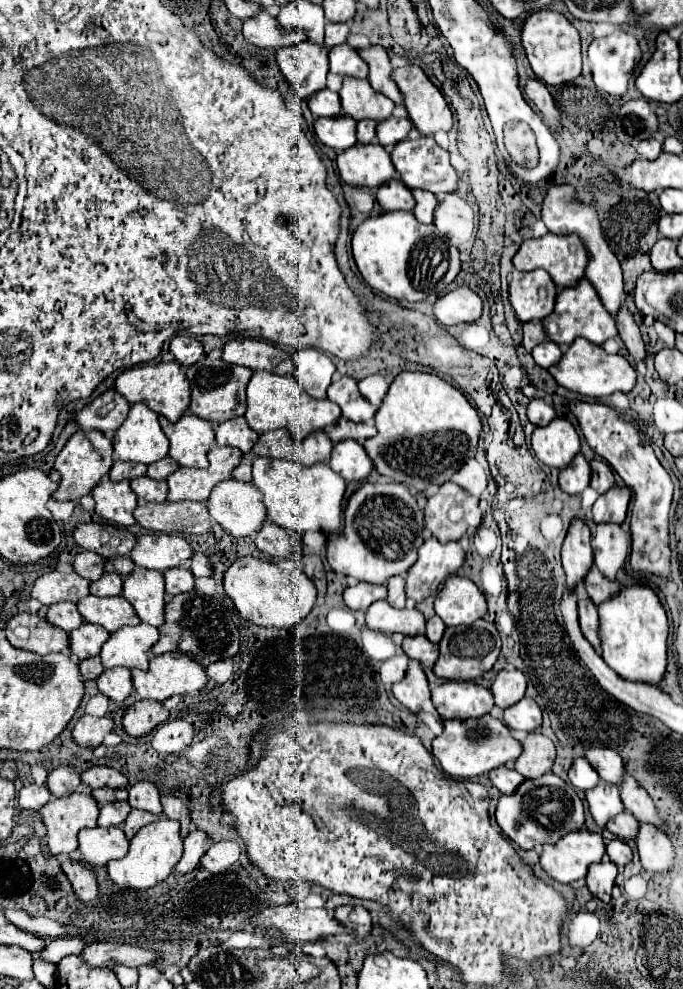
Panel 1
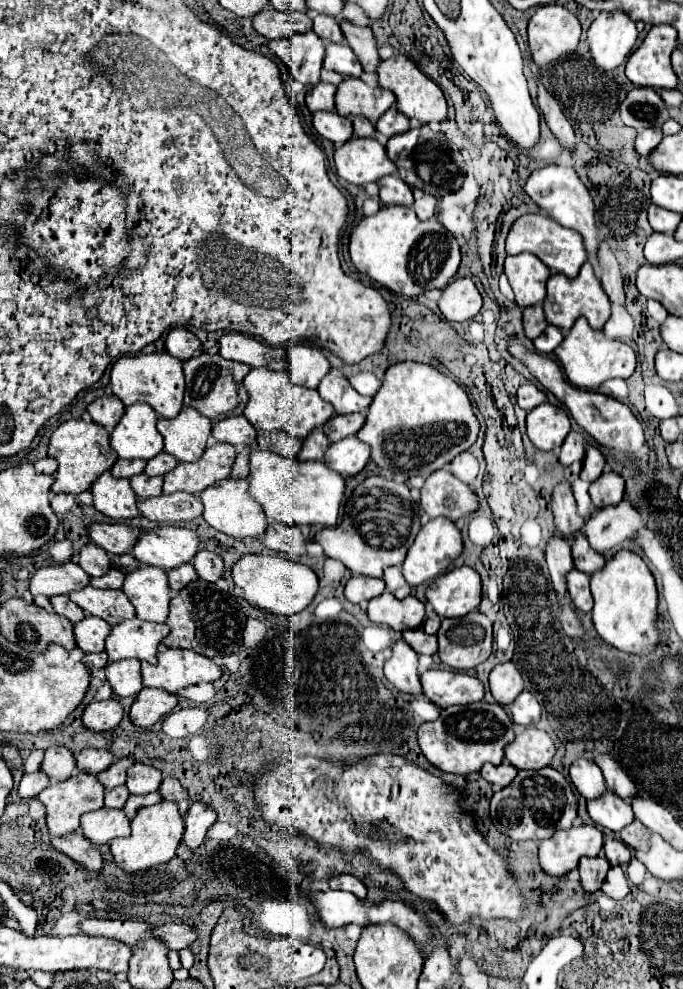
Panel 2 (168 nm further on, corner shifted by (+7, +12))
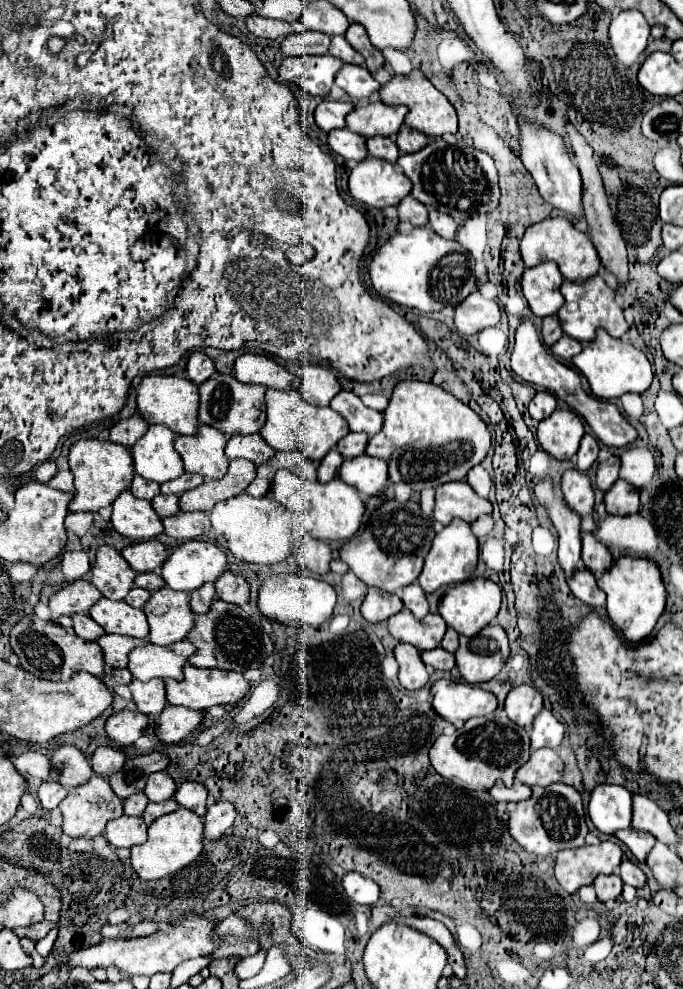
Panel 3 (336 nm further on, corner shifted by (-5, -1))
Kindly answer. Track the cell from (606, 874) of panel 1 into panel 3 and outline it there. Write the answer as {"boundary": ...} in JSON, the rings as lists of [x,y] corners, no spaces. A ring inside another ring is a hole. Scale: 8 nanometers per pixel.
{"boundary":[[[602,875],[596,877],[594,881],[594,889],[600,901],[610,901],[610,899],[618,899],[622,893],[622,879],[618,875]]]}

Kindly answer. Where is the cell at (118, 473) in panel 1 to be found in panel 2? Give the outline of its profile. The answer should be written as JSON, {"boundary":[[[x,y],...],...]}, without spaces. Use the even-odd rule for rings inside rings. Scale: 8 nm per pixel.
{"boundary":[[[118,458],[116,464],[110,468],[110,474],[116,476],[116,478],[130,478],[134,474],[144,472],[144,466],[146,466],[146,460],[124,460],[124,458]]]}

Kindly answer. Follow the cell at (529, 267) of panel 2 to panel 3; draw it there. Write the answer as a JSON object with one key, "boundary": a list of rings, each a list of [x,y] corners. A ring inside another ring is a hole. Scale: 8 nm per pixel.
{"boundary":[[[546,261],[524,271],[522,289],[534,315],[548,317],[562,307],[564,303],[564,297],[560,293],[562,281],[564,277],[554,261]]]}

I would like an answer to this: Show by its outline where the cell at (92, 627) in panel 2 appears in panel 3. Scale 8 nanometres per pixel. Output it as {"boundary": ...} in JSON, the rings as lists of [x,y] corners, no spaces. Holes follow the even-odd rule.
{"boundary":[[[102,635],[96,643],[104,651],[106,665],[124,669],[128,665],[128,653],[134,647],[148,645],[148,639],[132,639],[132,637],[124,637],[124,635]]]}

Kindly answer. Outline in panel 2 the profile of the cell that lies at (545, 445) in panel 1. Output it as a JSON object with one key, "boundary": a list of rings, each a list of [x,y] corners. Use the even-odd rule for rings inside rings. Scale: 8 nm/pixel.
{"boundary":[[[540,404],[526,416],[528,438],[538,450],[558,450],[570,432],[570,418],[564,408]]]}

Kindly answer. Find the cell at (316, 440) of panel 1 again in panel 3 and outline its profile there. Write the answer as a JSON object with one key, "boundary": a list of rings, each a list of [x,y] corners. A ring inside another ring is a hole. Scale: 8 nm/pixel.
{"boundary":[[[332,449],[332,451],[320,461],[320,465],[318,465],[318,481],[320,481],[320,483],[328,483],[328,481],[336,479],[342,461],[344,461],[342,455],[340,455],[336,449]]]}

